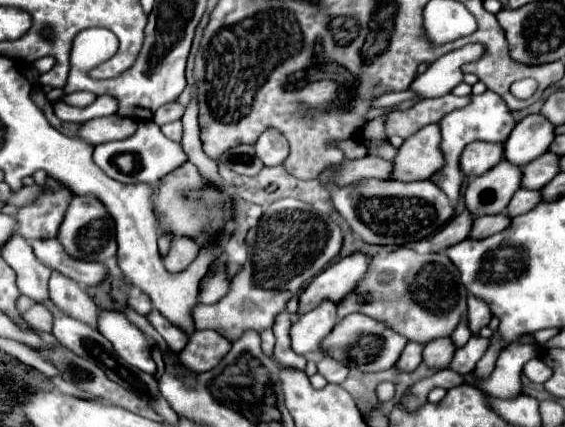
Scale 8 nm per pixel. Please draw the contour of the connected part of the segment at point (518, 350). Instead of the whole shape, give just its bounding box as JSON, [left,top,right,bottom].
[482,342,538,398]

